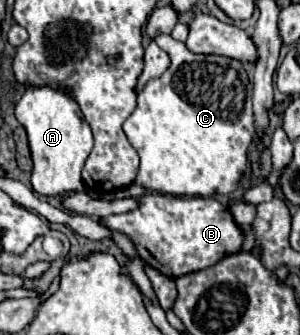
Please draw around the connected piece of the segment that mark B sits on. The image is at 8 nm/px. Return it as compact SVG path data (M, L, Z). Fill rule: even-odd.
M146 194L146 198L140 198L138 208L135 211L128 212L123 216L108 216L104 218L106 226L110 230L122 232L126 234L136 250L138 256L152 266L154 270L158 270L160 274L168 276L168 278L178 278L190 272L198 272L204 268L214 266L218 260L222 260L228 254L236 254L242 250L244 246L244 234L242 228L234 222L234 218L230 216L228 206L220 204L216 198L200 198L200 196L192 196L192 198L180 198L180 196L168 196L168 194Z

